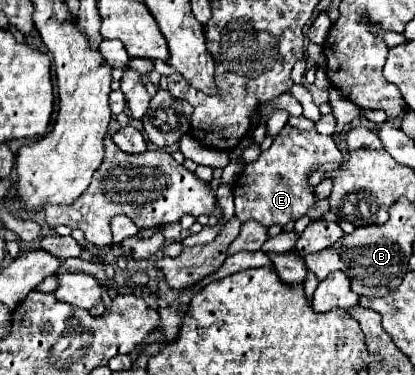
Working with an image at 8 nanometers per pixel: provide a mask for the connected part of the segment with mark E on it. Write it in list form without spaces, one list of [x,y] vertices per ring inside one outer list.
[[[285,126],[277,138],[273,140],[271,148],[261,152],[259,160],[253,164],[247,164],[241,172],[241,176],[233,184],[235,194],[235,216],[241,222],[257,220],[263,222],[263,226],[285,226],[289,222],[299,220],[301,216],[309,216],[313,222],[321,220],[321,216],[331,208],[329,198],[317,200],[315,190],[309,184],[311,168],[327,164],[327,162],[341,162],[343,154],[335,146],[331,136],[323,136],[317,130],[297,130]]]

